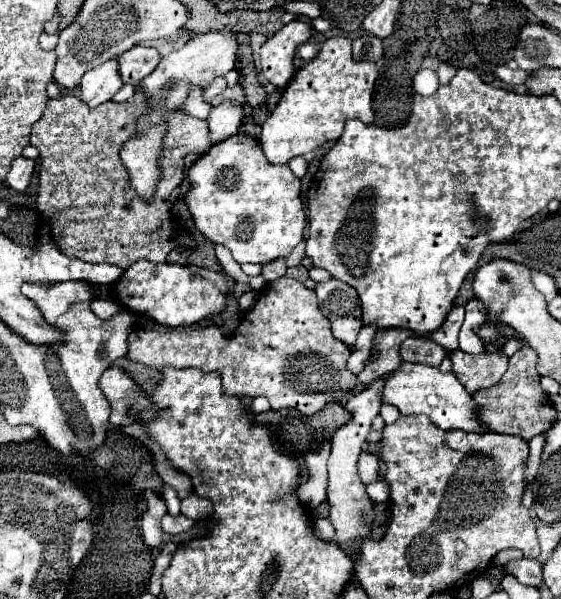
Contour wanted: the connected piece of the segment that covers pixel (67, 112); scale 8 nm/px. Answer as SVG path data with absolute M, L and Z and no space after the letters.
M134 93L124 103L106 101L96 109L88 107L74 95L62 95L58 99L50 99L44 115L32 125L30 145L38 147L40 151L40 187L38 187L38 209L44 217L44 223L54 239L54 243L68 255L78 257L88 263L110 263L118 265L120 269L130 267L134 261L148 259L154 263L166 263L166 257L176 247L196 247L194 237L186 229L178 229L176 221L172 219L170 207L166 205L170 193L182 183L184 179L184 157L188 153L204 153L210 149L208 143L208 125L202 119L190 117L182 111L172 111L166 115L166 133L160 157L160 181L156 187L156 195L152 201L144 201L136 195L136 191L128 183L128 171L124 163L120 163L120 147L136 135L138 119L148 115L150 105L142 93Z

